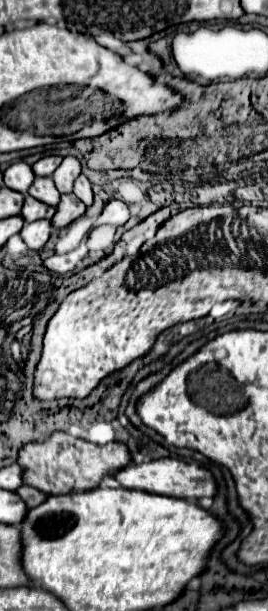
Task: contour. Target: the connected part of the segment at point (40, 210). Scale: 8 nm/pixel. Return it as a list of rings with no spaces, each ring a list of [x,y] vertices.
[[[29,194],[25,196],[25,204],[23,204],[23,212],[21,212],[25,222],[35,222],[35,220],[41,220],[41,218],[51,220],[53,214],[55,214],[53,206],[47,206],[47,204],[31,198]]]

